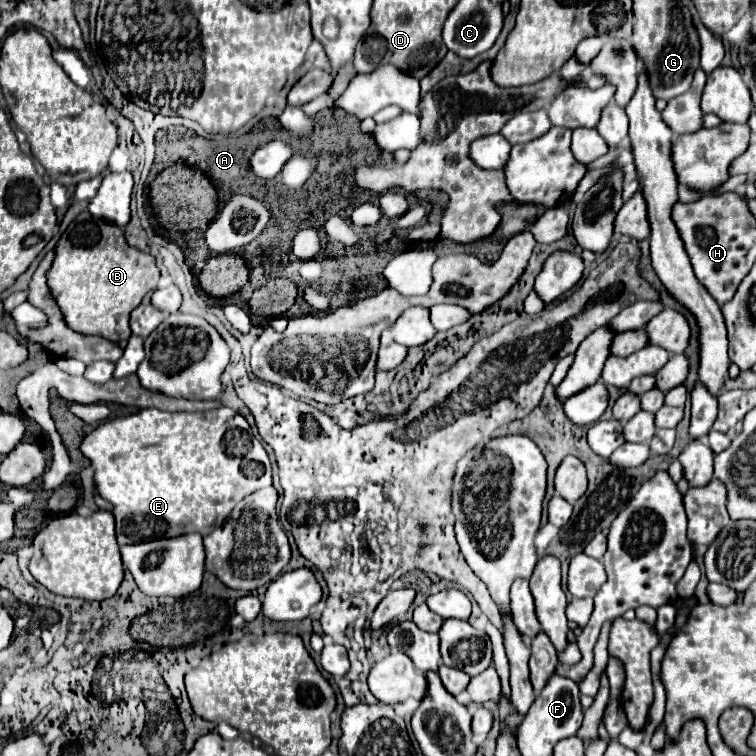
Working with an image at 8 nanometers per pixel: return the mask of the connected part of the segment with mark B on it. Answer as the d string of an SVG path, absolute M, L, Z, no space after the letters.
M96 218L96 246L74 246L64 234L56 244L56 258L46 276L58 306L62 306L64 320L72 330L120 342L130 338L128 316L148 292L156 290L160 270L156 258L132 248L116 224Z

